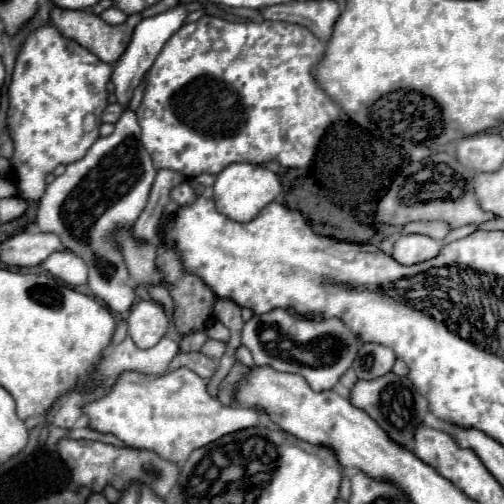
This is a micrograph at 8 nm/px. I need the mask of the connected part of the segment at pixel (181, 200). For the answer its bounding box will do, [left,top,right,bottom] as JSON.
[170,182,200,206]

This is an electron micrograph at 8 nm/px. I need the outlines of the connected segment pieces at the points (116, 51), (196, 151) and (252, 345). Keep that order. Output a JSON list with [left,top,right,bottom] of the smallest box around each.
[[50,8,140,64],[136,16,340,178],[242,308,360,390]]

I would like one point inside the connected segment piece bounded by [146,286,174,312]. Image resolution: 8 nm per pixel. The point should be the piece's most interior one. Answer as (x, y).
(159, 294)

